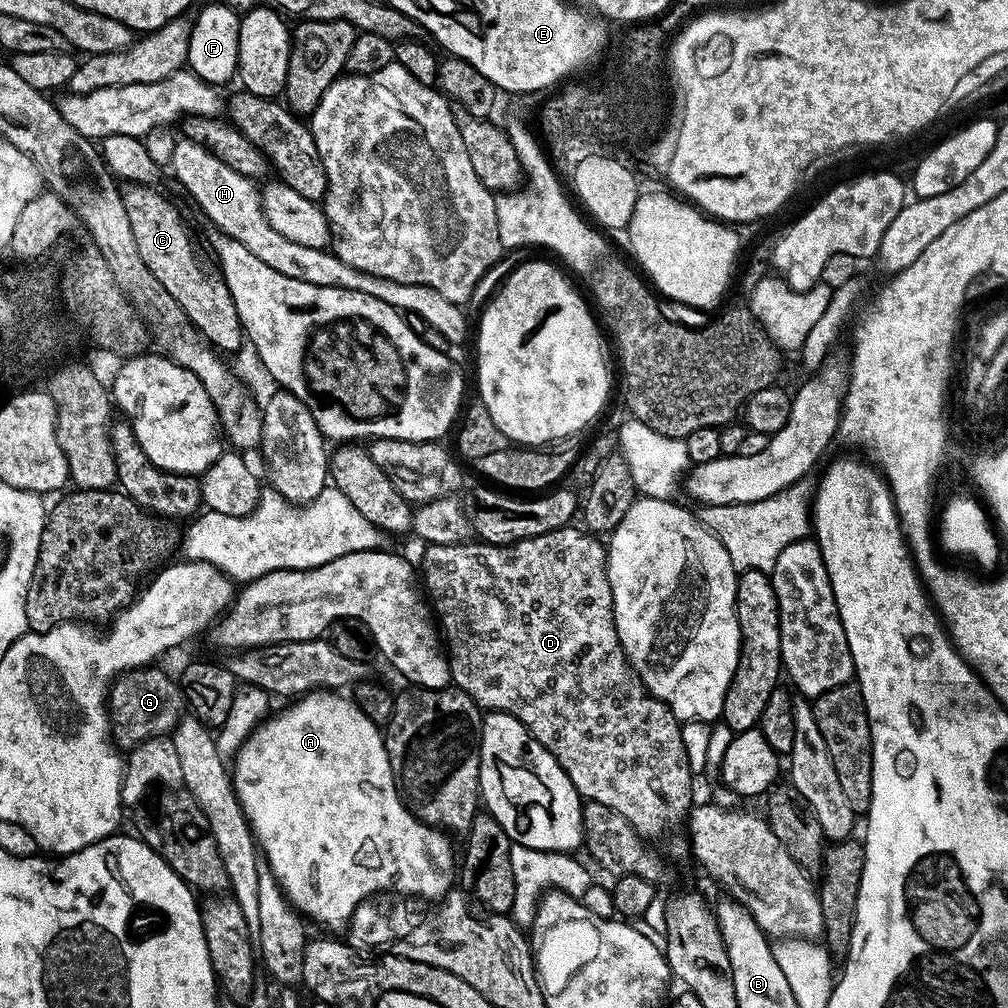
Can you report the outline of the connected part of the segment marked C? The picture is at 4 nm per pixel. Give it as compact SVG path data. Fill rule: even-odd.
M128 186L123 189L126 214L130 218L130 230L134 230L134 242L142 262L150 266L150 274L166 286L166 291L190 318L190 322L206 337L212 347L221 353L236 352L245 347L244 328L240 325L234 298L228 292L219 275L208 276L206 269L196 257L192 236L180 217L180 212L152 186Z

